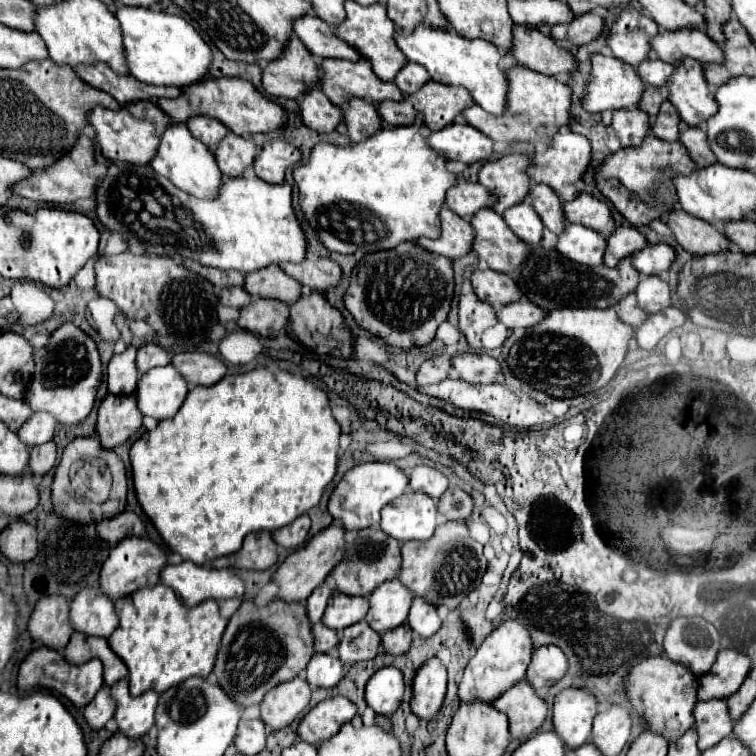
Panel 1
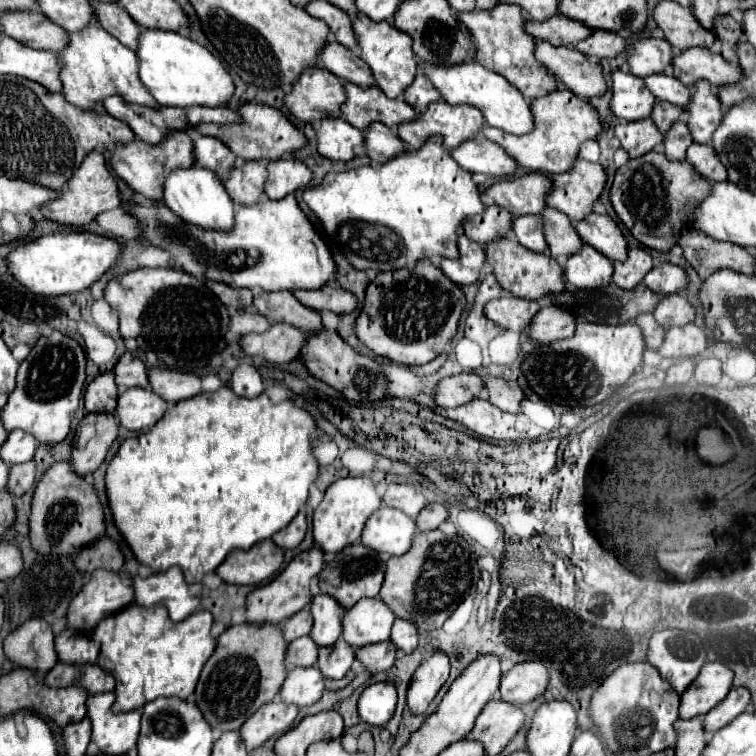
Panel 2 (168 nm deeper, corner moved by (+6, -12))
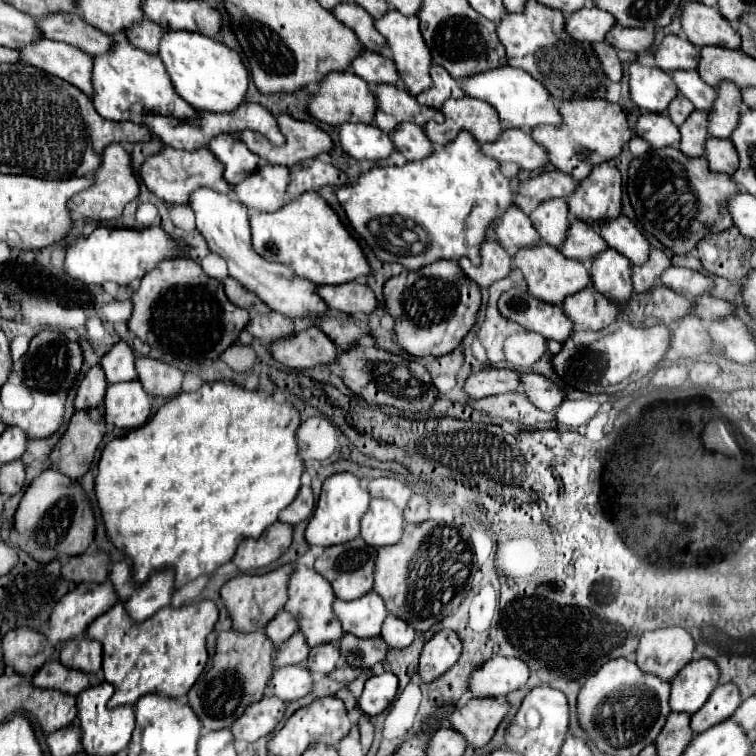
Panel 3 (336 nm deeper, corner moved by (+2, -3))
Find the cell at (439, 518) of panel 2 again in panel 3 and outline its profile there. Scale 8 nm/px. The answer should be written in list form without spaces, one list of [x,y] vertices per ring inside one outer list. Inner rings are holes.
[[[413,495],[403,511],[403,517],[407,523],[419,523],[427,519],[427,499],[425,495]]]

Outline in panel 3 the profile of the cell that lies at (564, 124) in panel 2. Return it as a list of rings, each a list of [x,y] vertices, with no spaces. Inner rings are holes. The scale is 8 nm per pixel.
[[[577,99],[563,101],[559,105],[563,123],[561,125],[539,125],[533,129],[533,139],[549,151],[549,161],[563,173],[583,181],[597,165],[615,159],[623,145],[629,143],[637,133],[627,125],[627,113],[617,103],[605,99]]]

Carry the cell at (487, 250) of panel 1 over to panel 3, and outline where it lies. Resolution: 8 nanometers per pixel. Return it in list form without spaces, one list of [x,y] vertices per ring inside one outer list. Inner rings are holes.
[[[545,243],[537,245],[537,247],[521,249],[513,261],[515,261],[515,267],[519,267],[523,271],[527,285],[529,285],[529,293],[535,295],[537,299],[553,303],[553,305],[561,305],[563,299],[583,291],[591,283],[591,273],[587,271],[585,263],[581,263],[577,259],[567,259],[567,257],[563,257],[563,253],[559,249],[545,245]]]

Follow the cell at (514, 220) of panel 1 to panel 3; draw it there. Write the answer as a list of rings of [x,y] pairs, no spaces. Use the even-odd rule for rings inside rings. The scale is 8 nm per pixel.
[[[551,199],[543,201],[533,213],[531,213],[533,227],[541,235],[541,241],[551,247],[561,247],[567,229],[569,229],[569,207],[565,199]]]

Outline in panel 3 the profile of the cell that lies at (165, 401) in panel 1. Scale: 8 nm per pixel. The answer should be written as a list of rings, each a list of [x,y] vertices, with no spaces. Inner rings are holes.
[[[137,381],[109,385],[103,403],[105,421],[121,429],[135,429],[143,425],[151,411],[151,397],[145,395]]]

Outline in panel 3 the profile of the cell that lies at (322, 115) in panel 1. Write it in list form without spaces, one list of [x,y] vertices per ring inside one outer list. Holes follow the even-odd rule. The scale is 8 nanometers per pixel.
[[[345,123],[339,127],[339,139],[345,153],[349,153],[353,159],[389,159],[389,155],[395,151],[395,145],[391,137],[383,131],[379,131],[377,125],[365,125],[365,123]]]

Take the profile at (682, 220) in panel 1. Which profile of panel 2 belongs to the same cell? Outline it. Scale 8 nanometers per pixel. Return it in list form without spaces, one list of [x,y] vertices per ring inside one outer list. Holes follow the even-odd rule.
[[[693,228],[679,236],[679,246],[683,248],[687,262],[701,278],[707,278],[711,272],[721,268],[731,268],[741,274],[753,274],[755,270],[755,256],[751,252],[733,242],[711,240]]]

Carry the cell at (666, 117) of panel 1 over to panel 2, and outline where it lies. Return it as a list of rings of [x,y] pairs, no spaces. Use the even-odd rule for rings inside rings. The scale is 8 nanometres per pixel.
[[[675,122],[671,124],[671,128],[665,132],[663,136],[663,154],[667,160],[683,160],[685,158],[685,150],[691,144],[691,134],[687,132],[687,124],[683,122]]]

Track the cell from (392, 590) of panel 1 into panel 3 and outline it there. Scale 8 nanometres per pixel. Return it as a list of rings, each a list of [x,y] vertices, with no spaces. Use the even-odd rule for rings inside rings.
[[[369,591],[367,595],[353,601],[335,599],[333,613],[341,621],[345,633],[359,637],[379,635],[383,619],[387,617],[385,603],[379,599],[379,595],[375,595],[375,591]]]

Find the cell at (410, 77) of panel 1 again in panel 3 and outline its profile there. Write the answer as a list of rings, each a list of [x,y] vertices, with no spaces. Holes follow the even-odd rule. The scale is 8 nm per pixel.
[[[433,65],[431,67],[431,77],[433,77],[433,87],[417,95],[417,101],[421,105],[441,109],[447,99],[461,99],[465,95],[463,89],[459,87],[459,83],[443,67]]]

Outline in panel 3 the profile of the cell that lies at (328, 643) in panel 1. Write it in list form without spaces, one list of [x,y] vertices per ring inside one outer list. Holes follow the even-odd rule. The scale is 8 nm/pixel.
[[[293,633],[283,645],[279,645],[279,649],[275,647],[273,667],[277,669],[277,667],[285,667],[285,665],[303,665],[307,661],[307,655],[309,655],[307,641],[303,639],[303,635]]]

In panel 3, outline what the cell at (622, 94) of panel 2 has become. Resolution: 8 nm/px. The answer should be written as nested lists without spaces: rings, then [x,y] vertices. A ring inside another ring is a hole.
[[[639,63],[629,67],[629,87],[631,99],[639,105],[639,109],[651,113],[665,113],[679,93],[671,73],[665,73],[659,67],[643,67]]]

